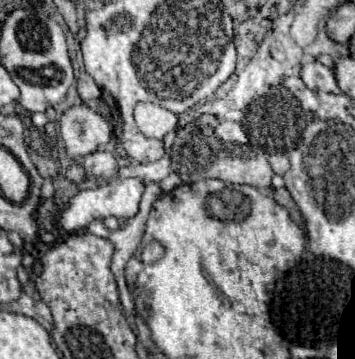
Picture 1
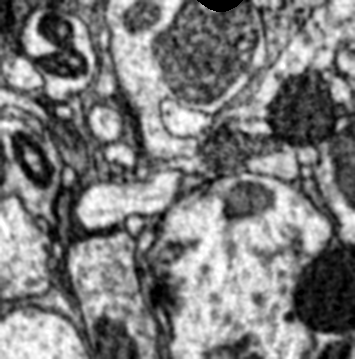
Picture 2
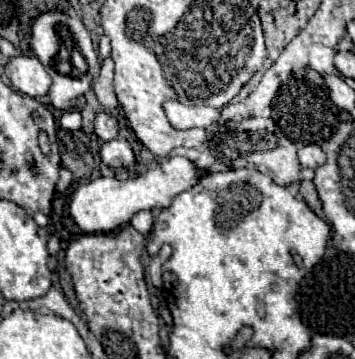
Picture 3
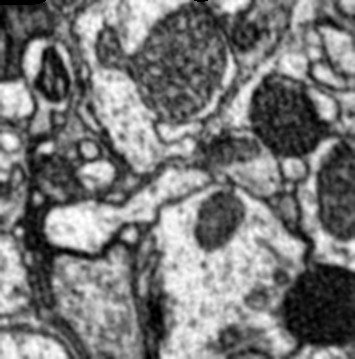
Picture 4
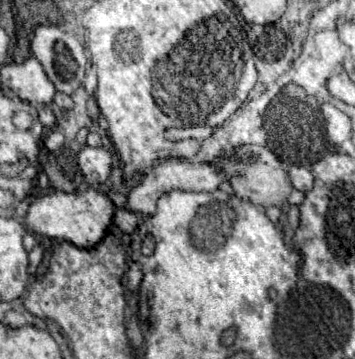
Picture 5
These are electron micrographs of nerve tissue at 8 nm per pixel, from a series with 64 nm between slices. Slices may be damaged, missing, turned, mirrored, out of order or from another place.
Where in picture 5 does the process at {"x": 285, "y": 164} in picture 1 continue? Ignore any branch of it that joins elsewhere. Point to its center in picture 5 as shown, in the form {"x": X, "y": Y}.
{"x": 302, "y": 181}

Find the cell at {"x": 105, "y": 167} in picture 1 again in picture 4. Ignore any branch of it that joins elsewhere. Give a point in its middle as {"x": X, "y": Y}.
{"x": 97, "y": 175}

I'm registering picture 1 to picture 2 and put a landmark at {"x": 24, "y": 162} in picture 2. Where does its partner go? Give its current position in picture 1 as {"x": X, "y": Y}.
{"x": 0, "y": 176}

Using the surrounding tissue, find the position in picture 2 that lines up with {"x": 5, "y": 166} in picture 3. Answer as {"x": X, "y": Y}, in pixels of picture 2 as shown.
{"x": 3, "y": 158}

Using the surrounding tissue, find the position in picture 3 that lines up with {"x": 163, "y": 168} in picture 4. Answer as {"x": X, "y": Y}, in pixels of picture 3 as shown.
{"x": 175, "y": 152}

